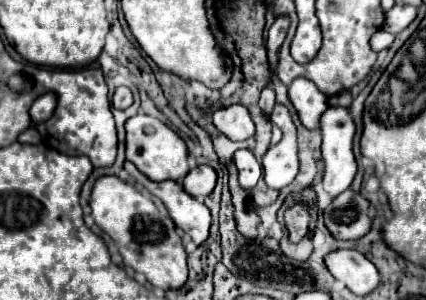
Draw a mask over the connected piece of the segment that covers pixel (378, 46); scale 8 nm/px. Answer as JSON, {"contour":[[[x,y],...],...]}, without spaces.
{"contour":[[[378,30],[372,38],[370,38],[370,46],[374,52],[380,52],[384,48],[388,48],[394,42],[394,34],[388,34],[386,30]]]}

